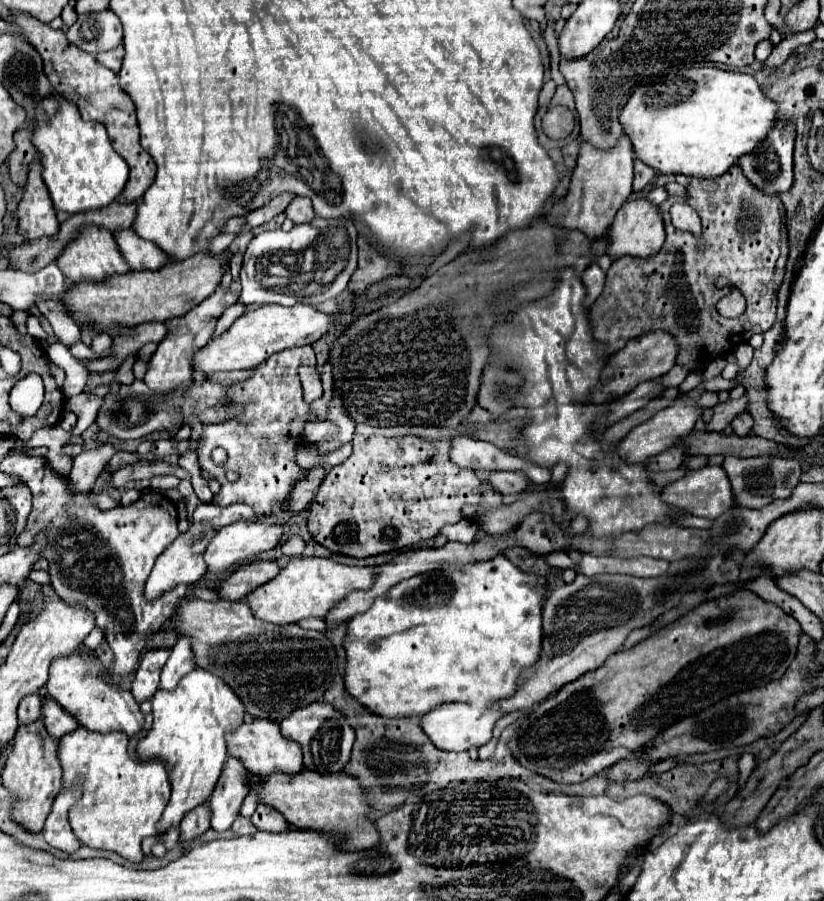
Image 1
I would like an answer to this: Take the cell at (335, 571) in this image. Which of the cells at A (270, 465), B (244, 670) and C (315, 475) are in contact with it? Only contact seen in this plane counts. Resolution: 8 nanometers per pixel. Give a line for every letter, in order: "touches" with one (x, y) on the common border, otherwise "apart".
A: apart
B: touches (263, 619)
C: apart

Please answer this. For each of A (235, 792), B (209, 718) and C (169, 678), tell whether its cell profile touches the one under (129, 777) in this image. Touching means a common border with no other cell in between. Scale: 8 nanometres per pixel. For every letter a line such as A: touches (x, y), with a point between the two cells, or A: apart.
A: apart
B: touches (169, 798)
C: apart

